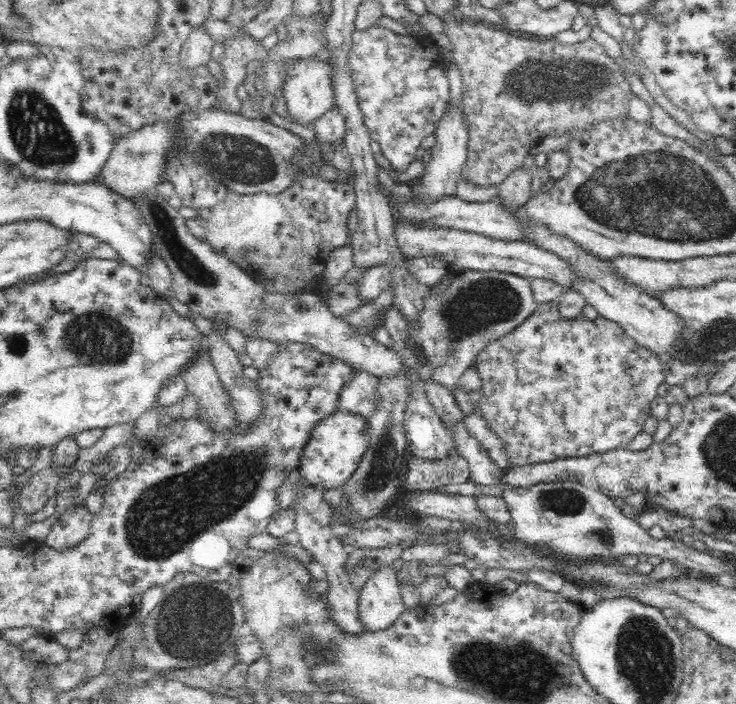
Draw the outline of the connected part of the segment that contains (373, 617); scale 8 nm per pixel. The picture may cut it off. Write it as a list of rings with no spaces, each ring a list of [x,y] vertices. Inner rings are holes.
[[[379,567],[364,583],[360,616],[370,631],[387,629],[403,613],[401,585],[397,567]]]

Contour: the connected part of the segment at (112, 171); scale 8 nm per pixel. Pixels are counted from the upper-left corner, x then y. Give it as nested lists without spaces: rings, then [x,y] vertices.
[[[162,123],[154,126],[145,126],[139,131],[125,134],[115,141],[115,145],[108,156],[107,162],[95,178],[106,185],[110,190],[132,199],[142,194],[148,188],[154,188],[160,182],[162,166],[165,164],[166,154],[174,142],[174,137],[168,133],[168,127]]]

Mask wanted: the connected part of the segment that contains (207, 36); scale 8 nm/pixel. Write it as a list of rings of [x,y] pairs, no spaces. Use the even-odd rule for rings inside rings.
[[[207,22],[195,25],[182,48],[180,56],[182,66],[210,64],[212,50],[217,43],[218,40],[212,37]]]

